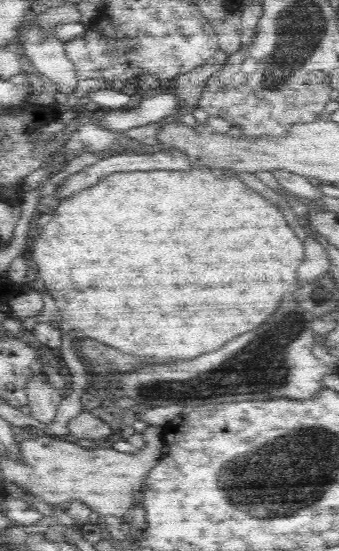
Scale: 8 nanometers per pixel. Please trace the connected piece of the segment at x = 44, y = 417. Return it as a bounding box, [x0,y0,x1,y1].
[26,375,64,424]

